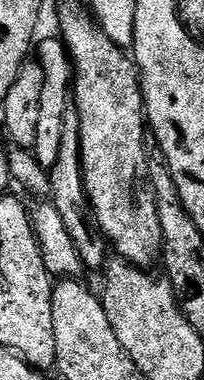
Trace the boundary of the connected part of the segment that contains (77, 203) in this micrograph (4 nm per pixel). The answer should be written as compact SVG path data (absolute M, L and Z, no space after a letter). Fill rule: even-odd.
M75 106L69 107L68 113L64 115L62 150L58 152L58 162L54 162L50 173L52 178L50 203L58 210L58 214L62 214L62 222L66 230L70 230L70 238L74 238L74 250L78 250L78 258L82 258L85 269L103 269L110 259L110 245L104 238L104 231L96 225L96 216L92 212L92 201L86 194L82 174L80 114Z

